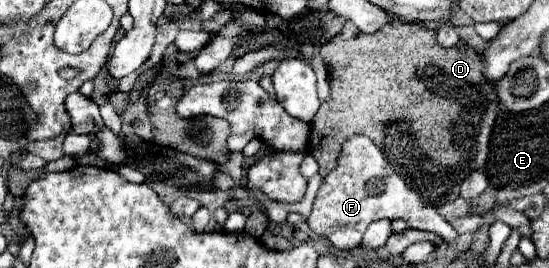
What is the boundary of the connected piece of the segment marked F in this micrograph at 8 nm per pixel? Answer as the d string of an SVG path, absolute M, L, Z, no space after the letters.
M355 134L343 142L337 166L323 178L307 224L313 232L325 236L333 246L341 250L353 250L361 244L367 226L381 218L403 219L409 222L411 228L437 232L449 246L457 244L459 240L459 234L445 222L445 218L441 218L435 208L425 206L419 194L413 192L389 166L379 148L367 136Z

